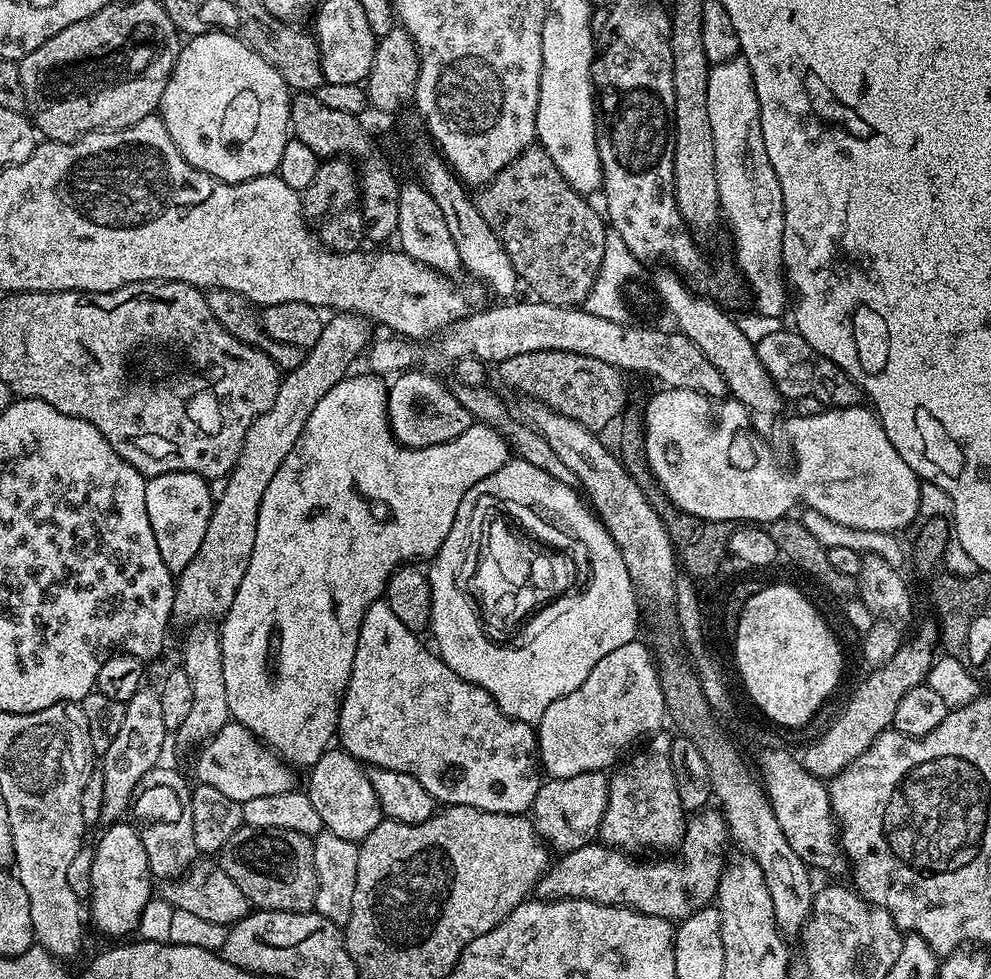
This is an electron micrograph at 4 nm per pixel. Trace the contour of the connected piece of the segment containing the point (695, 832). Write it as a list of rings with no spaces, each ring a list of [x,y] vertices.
[[[708,806],[687,817],[684,841],[680,843],[680,857],[677,860],[640,860],[644,858],[637,858],[603,842],[593,842],[573,852],[563,853],[559,857],[561,860],[553,859],[548,865],[548,871],[537,882],[534,892],[542,900],[589,900],[599,904],[616,904],[620,908],[632,908],[647,916],[679,922],[713,903],[726,863],[724,843],[729,843],[729,840],[728,822],[724,819],[723,812]]]

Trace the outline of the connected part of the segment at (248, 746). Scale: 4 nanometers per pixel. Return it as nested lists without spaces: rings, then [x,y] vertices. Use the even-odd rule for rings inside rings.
[[[230,722],[222,726],[222,730],[204,741],[197,752],[200,753],[196,756],[195,779],[206,786],[214,786],[214,790],[222,790],[226,798],[234,798],[240,804],[250,802],[250,798],[262,798],[265,794],[291,792],[297,787],[297,773],[241,724]]]

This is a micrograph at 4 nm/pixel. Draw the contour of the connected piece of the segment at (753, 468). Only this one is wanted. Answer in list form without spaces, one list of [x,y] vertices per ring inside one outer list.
[[[664,388],[648,404],[648,409],[643,409],[642,423],[644,425],[644,453],[648,459],[648,469],[652,472],[652,477],[656,479],[659,491],[664,491],[672,499],[673,509],[685,512],[691,516],[697,516],[703,520],[727,520],[729,522],[755,522],[757,525],[764,526],[774,520],[785,519],[788,512],[795,504],[800,504],[804,508],[813,508],[818,513],[833,519],[835,523],[840,523],[855,530],[857,533],[899,533],[899,528],[904,528],[912,519],[920,516],[920,489],[922,481],[916,472],[908,465],[906,458],[894,450],[886,430],[882,426],[880,417],[876,415],[871,407],[853,406],[850,408],[829,407],[824,412],[816,412],[813,416],[796,416],[789,422],[788,428],[792,431],[792,456],[796,461],[792,464],[792,472],[782,465],[776,464],[772,457],[772,448],[763,440],[761,433],[757,431],[752,422],[752,417],[748,407],[740,403],[735,398],[728,398],[725,404],[720,404],[715,408],[713,401],[702,392],[686,390],[685,388]]]

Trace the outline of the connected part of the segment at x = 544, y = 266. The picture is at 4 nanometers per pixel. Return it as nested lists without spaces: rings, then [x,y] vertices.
[[[543,146],[522,150],[514,162],[510,162],[494,179],[488,181],[475,193],[474,199],[482,218],[494,230],[498,242],[506,250],[517,277],[528,283],[528,288],[537,301],[574,308],[583,305],[598,278],[602,258],[606,254],[606,220],[587,204],[585,197],[575,192],[566,178],[554,166],[550,154]]]

